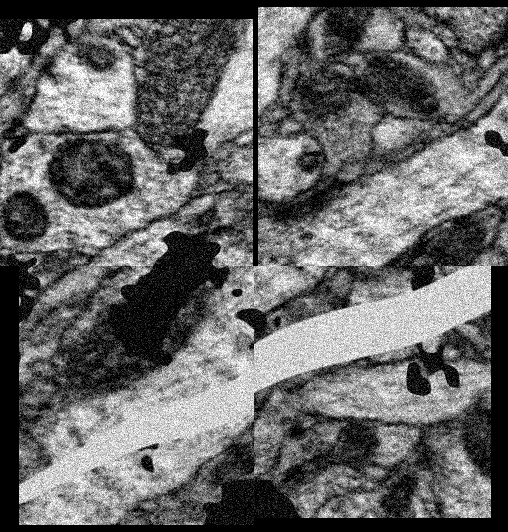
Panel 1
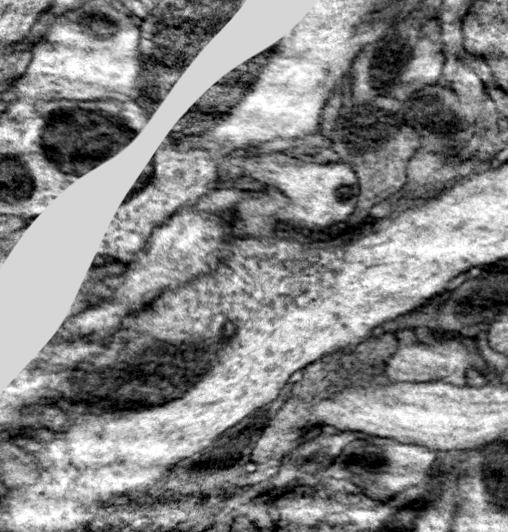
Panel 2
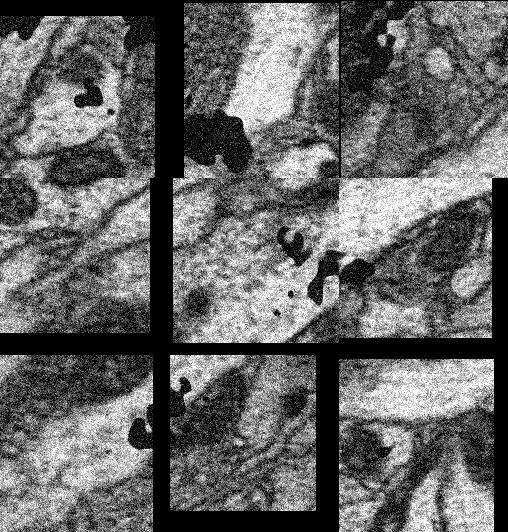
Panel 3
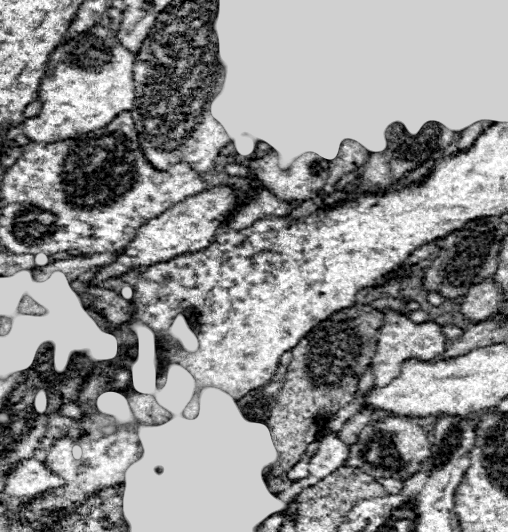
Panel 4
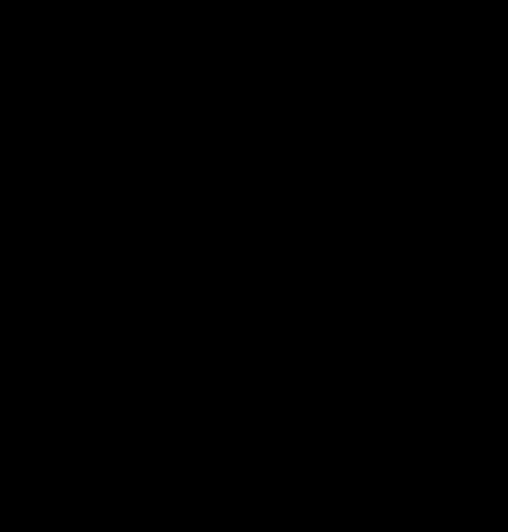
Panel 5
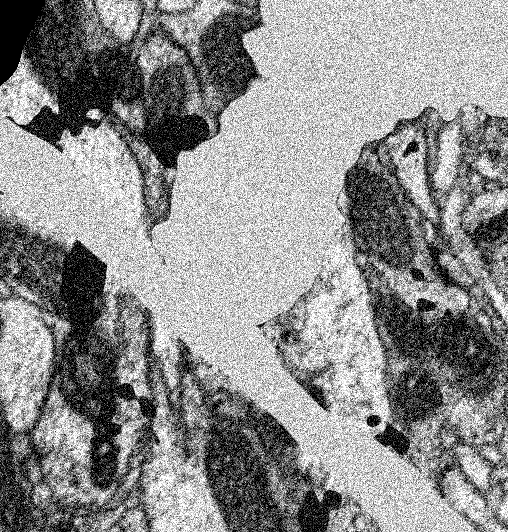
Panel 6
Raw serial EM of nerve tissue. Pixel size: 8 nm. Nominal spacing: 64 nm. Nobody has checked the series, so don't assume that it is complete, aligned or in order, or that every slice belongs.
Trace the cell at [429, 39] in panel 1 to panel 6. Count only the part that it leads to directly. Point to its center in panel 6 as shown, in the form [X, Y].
[181, 0]

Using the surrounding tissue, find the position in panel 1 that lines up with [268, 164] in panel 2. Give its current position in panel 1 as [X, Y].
[238, 161]

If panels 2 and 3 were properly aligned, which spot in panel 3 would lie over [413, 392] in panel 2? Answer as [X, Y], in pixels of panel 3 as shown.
[388, 369]

